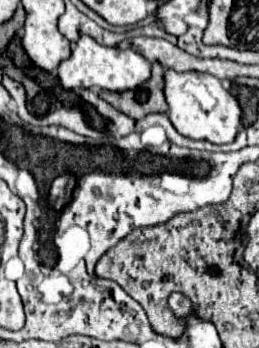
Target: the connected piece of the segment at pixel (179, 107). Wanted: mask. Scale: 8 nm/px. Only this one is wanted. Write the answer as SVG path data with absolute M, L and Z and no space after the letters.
M165 70L165 98L169 104L169 120L175 130L187 138L209 140L213 144L229 144L241 126L241 108L237 98L225 90L219 78L203 72Z

